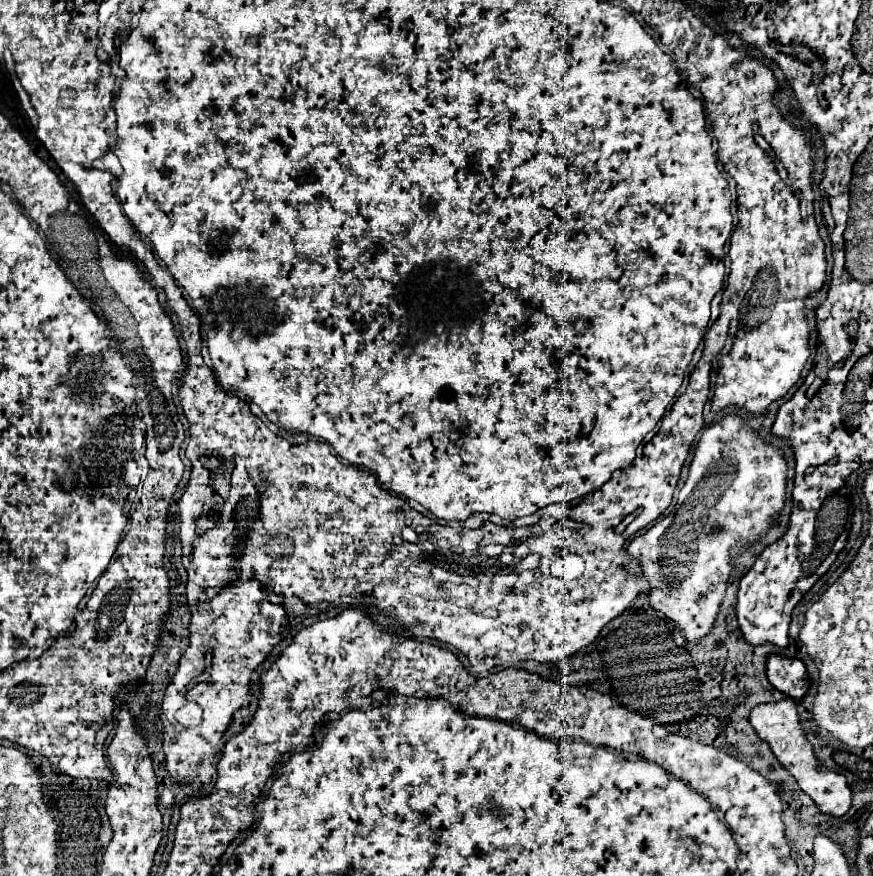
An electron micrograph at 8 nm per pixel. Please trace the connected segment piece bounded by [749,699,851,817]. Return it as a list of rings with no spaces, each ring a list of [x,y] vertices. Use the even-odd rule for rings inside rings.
[[[783,699],[779,703],[765,703],[757,705],[751,711],[751,725],[757,731],[757,735],[769,743],[773,755],[777,761],[797,779],[799,789],[805,791],[819,807],[821,813],[827,813],[831,817],[843,817],[851,809],[851,789],[847,785],[847,779],[843,773],[835,773],[831,769],[825,769],[817,763],[817,757],[813,753],[813,745],[807,741],[805,731],[799,723],[797,705],[791,699]]]

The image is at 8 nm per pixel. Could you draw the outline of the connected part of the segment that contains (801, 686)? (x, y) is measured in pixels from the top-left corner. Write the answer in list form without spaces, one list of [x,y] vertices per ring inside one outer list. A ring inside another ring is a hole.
[[[771,655],[767,665],[767,677],[777,691],[785,693],[793,701],[801,701],[809,691],[807,669],[799,659]]]

